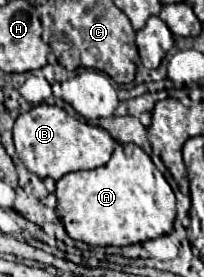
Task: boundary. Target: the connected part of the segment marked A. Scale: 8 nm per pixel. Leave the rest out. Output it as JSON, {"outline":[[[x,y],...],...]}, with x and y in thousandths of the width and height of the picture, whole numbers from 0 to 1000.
{"outline":[[[578,516],[549,574],[441,617],[353,617],[275,653],[275,762],[353,863],[441,884],[647,884],[824,848],[863,791],[863,711],[804,632],[676,523]]]}

